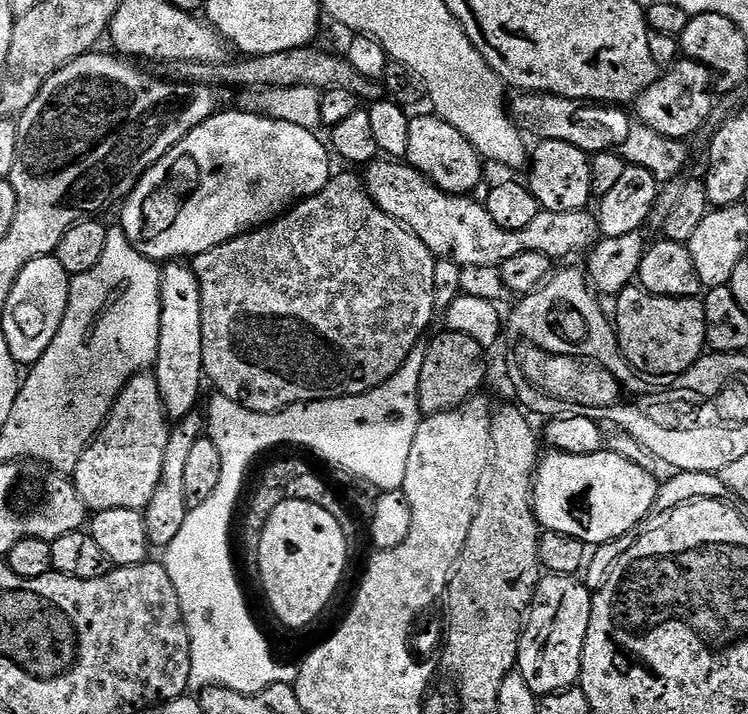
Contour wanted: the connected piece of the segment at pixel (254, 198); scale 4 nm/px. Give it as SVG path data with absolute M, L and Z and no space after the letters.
M220 110L213 114L209 120L203 120L197 128L190 130L190 134L183 136L158 163L150 166L150 170L146 170L143 176L136 181L134 190L123 201L122 207L119 209L121 212L118 224L119 227L124 229L126 238L130 238L132 245L143 256L157 262L176 262L181 258L191 258L202 254L214 246L222 246L222 242L230 242L234 237L240 236L244 232L252 232L255 228L263 228L264 225L272 223L273 220L283 216L288 209L293 208L301 200L318 194L318 190L322 190L332 179L334 175L334 169L332 169L333 157L330 155L329 145L325 141L323 144L316 137L317 133L313 129L294 126L290 122L282 122L281 120L271 120L270 117L257 114L252 110L239 111L223 112L223 110Z

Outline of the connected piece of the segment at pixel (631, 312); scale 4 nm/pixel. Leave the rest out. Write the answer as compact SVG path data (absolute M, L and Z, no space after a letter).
M629 286L620 291L620 295L615 297L614 304L616 304L616 316L614 312L614 327L616 330L616 344L618 345L619 355L623 356L626 363L628 363L637 373L643 374L645 372L648 376L668 376L664 378L675 378L681 376L683 372L689 372L701 356L706 352L706 310L704 309L703 299L691 296L690 298L666 298L665 296L655 296L649 292L644 291L639 286Z

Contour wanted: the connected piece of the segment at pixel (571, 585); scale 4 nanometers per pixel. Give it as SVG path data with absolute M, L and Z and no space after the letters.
M548 574L536 587L536 596L528 610L524 633L520 636L516 668L522 678L526 678L526 686L530 686L537 698L564 692L579 681L593 595L593 589L588 589L576 576Z

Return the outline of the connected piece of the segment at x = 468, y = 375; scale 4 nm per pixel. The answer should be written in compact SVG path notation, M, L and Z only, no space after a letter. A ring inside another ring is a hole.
M447 330L441 331L441 336L436 336L432 341L427 341L426 347L424 348L424 361L422 362L422 378L418 378L418 402L420 403L420 411L424 416L433 416L434 414L442 414L446 410L454 410L459 404L465 404L470 397L477 395L481 391L480 388L484 384L484 375L488 372L488 364L484 361L486 356L486 349L481 346L478 342L474 342L474 338L466 338L466 334L458 334L457 332L450 332Z

